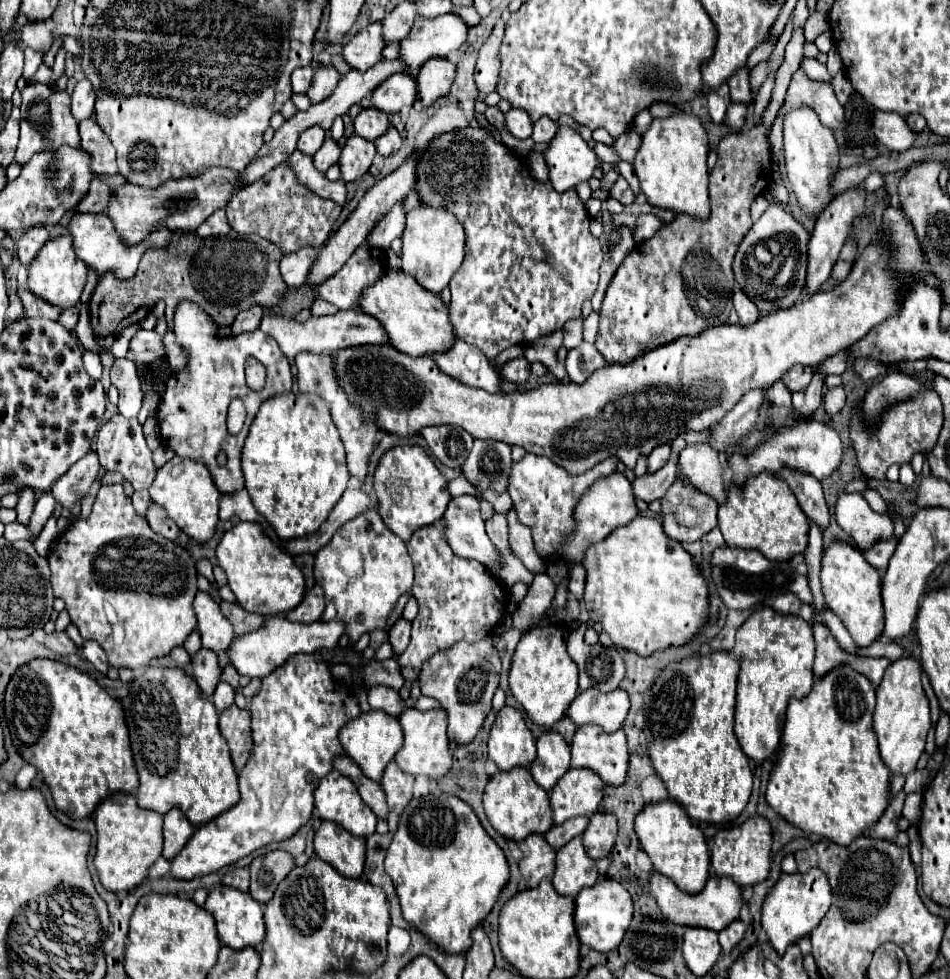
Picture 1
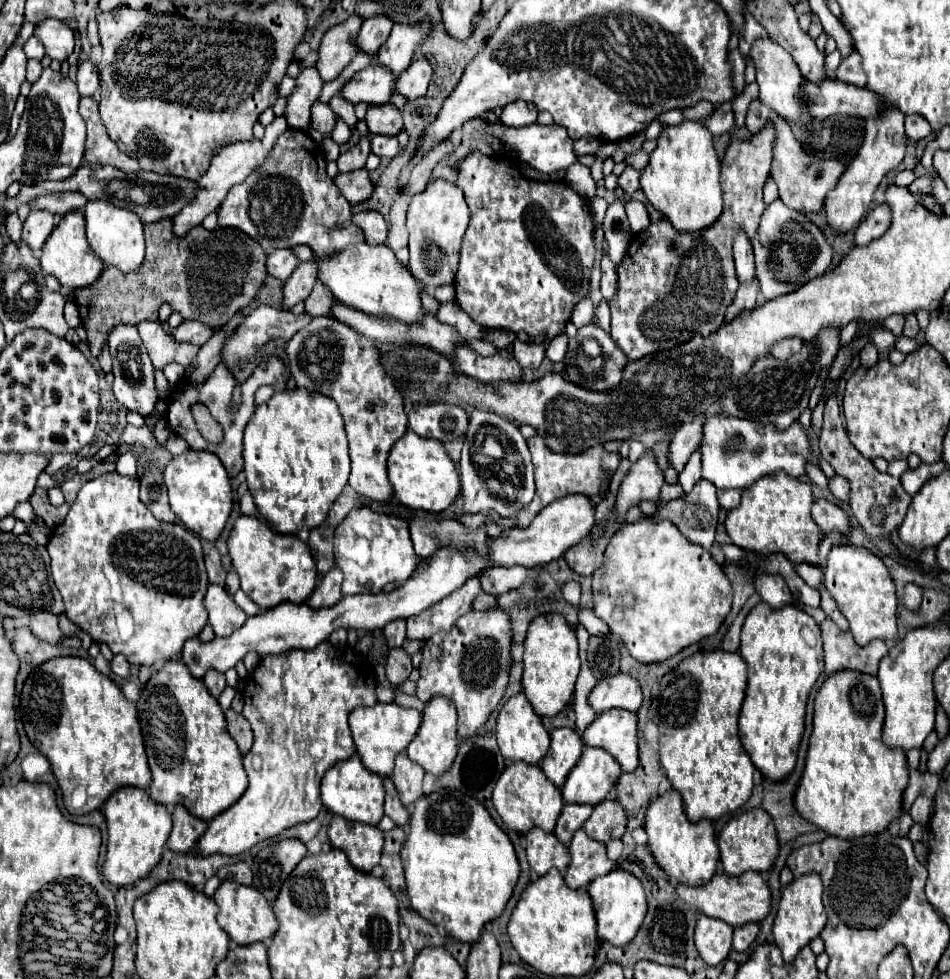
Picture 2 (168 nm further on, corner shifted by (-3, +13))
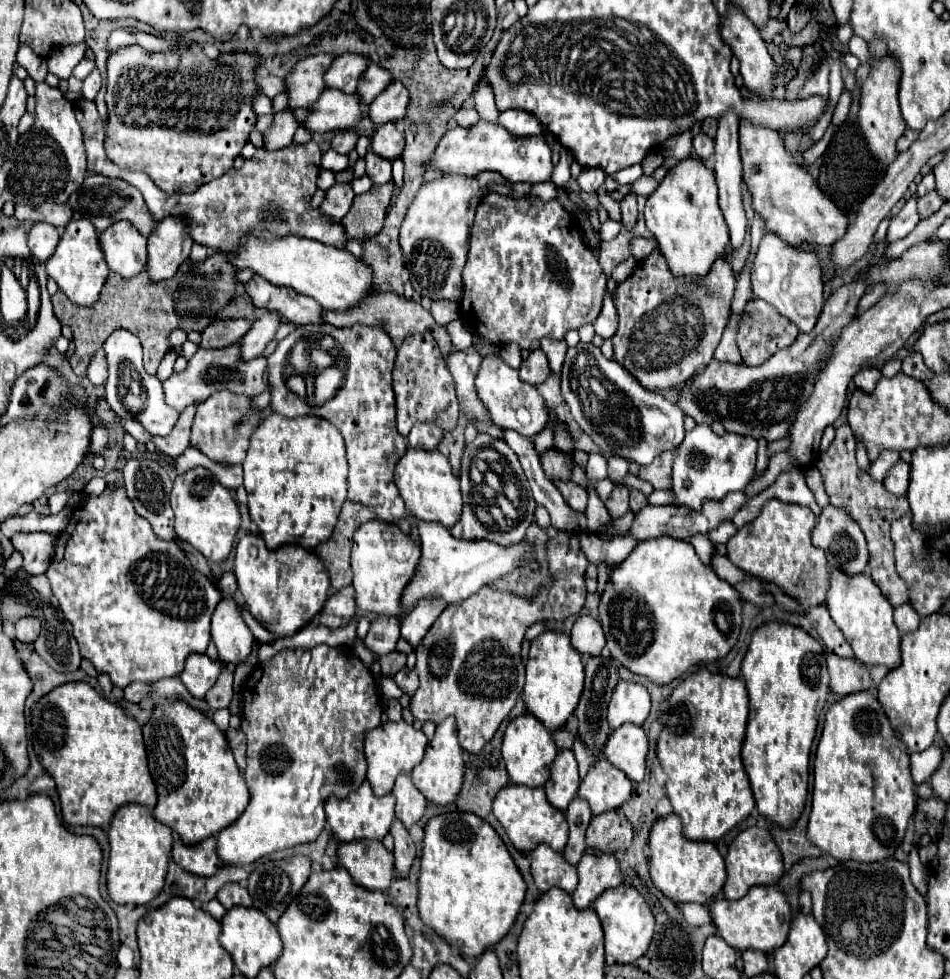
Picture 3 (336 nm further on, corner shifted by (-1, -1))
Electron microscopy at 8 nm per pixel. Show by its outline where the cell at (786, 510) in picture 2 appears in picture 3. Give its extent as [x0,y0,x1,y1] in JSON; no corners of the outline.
[726,500,828,610]

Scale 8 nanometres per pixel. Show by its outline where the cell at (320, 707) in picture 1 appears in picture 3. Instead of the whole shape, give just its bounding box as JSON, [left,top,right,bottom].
[218,644,382,864]

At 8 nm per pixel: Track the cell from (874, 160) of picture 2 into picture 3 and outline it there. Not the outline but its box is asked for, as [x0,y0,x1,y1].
[858,54,904,166]

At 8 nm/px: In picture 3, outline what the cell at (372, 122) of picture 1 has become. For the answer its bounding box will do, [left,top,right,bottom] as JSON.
[372,122,404,160]

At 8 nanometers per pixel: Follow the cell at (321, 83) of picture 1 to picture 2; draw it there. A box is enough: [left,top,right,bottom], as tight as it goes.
[286,66,324,132]

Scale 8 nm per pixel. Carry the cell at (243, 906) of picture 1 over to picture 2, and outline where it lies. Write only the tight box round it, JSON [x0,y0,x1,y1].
[214,880,278,946]

